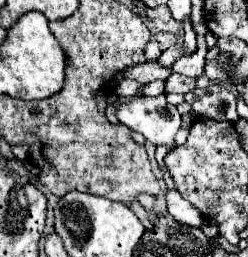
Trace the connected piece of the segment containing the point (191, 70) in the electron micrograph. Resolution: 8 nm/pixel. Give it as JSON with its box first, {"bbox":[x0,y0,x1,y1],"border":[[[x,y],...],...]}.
{"bbox":[173,42,208,77],"border":[[[206,42],[197,43],[197,50],[191,56],[181,56],[173,64],[173,72],[187,75],[187,77],[198,77],[203,73],[208,47]]]}

